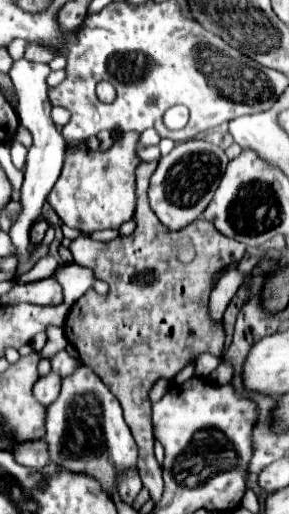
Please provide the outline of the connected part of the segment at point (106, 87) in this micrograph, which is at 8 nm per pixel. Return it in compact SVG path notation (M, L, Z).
M103 81L97 85L97 97L105 103L111 103L115 99L115 87L109 81Z

